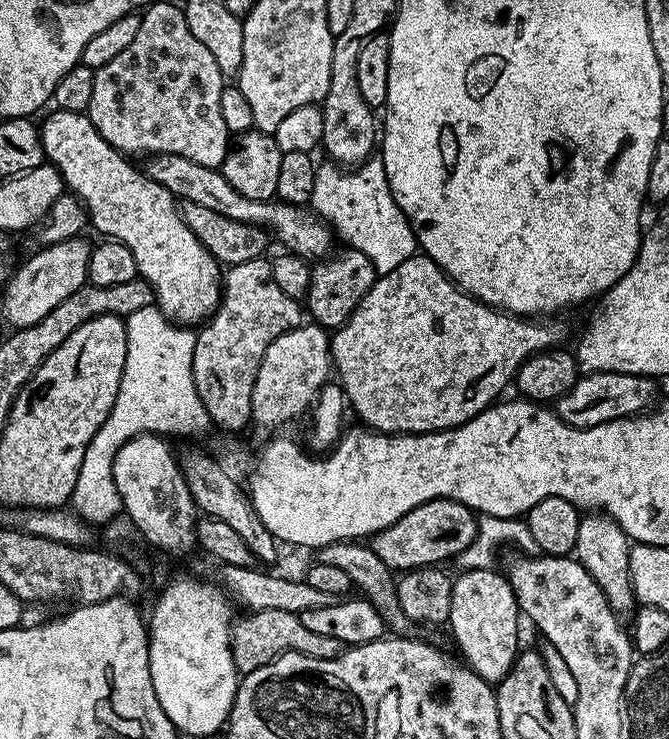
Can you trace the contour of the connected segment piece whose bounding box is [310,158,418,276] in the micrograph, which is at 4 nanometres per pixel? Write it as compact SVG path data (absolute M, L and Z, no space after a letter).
M369 158L363 164L355 165L351 170L342 170L341 165L335 162L321 163L316 169L314 194L310 201L310 208L325 224L331 227L339 239L341 236L345 240L343 243L347 247L356 248L362 254L366 254L366 258L370 258L374 270L379 275L385 276L390 274L390 270L398 270L398 266L402 266L402 262L417 255L416 235L406 214L402 214L398 202L394 202L394 198L390 194L384 163L379 158Z

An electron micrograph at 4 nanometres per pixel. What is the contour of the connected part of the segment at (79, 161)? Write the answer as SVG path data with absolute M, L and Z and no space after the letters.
M52 110L52 113L45 118L44 124L39 125L40 141L44 147L44 159L47 163L60 171L60 176L64 179L67 191L73 196L80 199L81 205L86 209L87 219L101 233L101 237L109 240L117 240L126 246L130 246L130 250L134 254L134 262L136 263L136 271L139 279L145 280L152 287L154 304L160 309L169 321L175 325L200 326L211 317L220 305L220 297L222 295L222 265L210 254L210 250L206 250L206 246L202 246L202 242L198 242L198 238L194 238L194 230L190 230L190 226L186 226L184 219L180 217L180 206L175 196L170 194L170 190L166 190L166 186L158 186L158 182L154 182L154 178L148 176L147 171L135 168L131 164L129 157L122 154L114 146L110 146L110 142L106 142L106 138L102 138L102 134L98 134L98 130L94 130L94 122L90 122L90 118L83 112L64 112L61 110Z

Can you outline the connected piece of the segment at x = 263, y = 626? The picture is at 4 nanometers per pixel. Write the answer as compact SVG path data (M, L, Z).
M283 610L249 611L246 616L233 623L232 631L232 657L237 673L247 674L266 666L271 660L277 660L287 652L301 652L310 658L332 660L340 655L342 645L338 638L325 638L322 634L313 634L302 626L299 615L287 613Z

